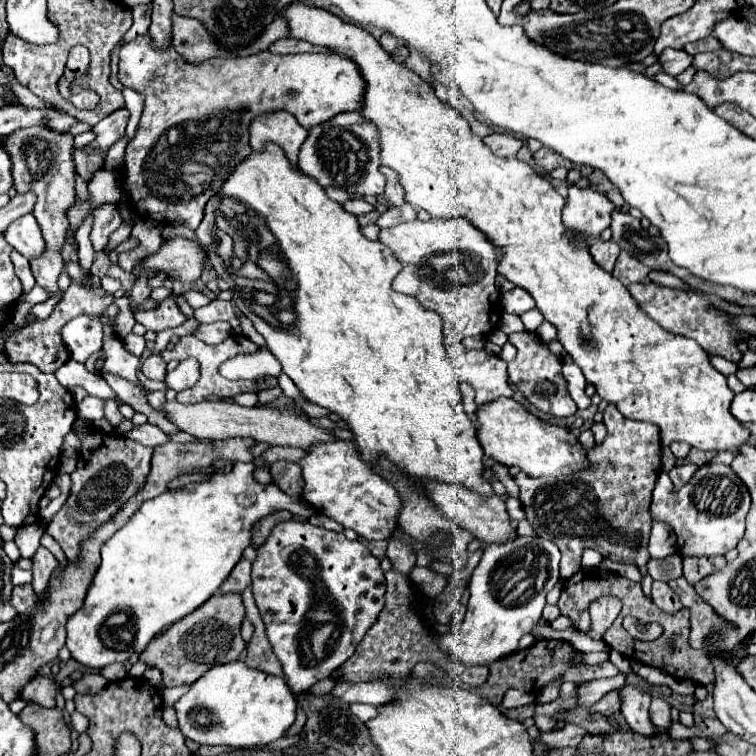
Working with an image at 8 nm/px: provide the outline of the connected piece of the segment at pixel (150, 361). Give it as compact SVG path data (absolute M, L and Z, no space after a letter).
M147 341L147 350L151 350L151 354L145 358L143 362L143 374L151 380L165 380L165 374L167 374L167 362L161 358L159 352L155 352L153 348L155 344L151 341Z

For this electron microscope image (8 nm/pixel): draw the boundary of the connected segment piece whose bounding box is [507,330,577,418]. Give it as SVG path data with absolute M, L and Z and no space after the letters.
M523 330L523 332L509 334L507 338L517 348L517 356L515 356L513 362L509 362L507 372L509 372L509 378L517 382L517 388L525 394L525 398L535 408L539 408L541 412L549 412L557 418L573 416L577 412L577 404L571 400L569 390L567 390L567 382L561 376L561 360L557 356L553 356L549 352L547 344L541 342L537 338L537 334L533 334L533 332Z

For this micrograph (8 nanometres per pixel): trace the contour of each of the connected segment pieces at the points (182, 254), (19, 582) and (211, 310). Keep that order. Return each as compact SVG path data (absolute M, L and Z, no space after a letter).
M173 238L163 242L157 254L143 260L141 266L163 270L173 280L181 282L197 282L203 270L209 266L205 248L195 238Z
M13 568L11 570L11 580L15 586L23 586L23 584L29 584L31 582L31 572L29 570L21 570L21 568Z
M213 300L209 306L205 308L199 308L195 310L195 320L199 324L211 324L211 322L217 322L217 320L233 320L235 318L235 308L231 302L225 302L225 300Z

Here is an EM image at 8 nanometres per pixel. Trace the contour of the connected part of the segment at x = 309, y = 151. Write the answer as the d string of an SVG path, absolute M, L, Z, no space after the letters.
M361 112L337 114L333 120L327 120L325 124L313 126L309 130L309 136L299 152L299 168L303 174L313 176L321 186L335 186L349 194L361 194L361 196L369 194L369 196L375 196L379 204L389 206L387 200L383 200L385 176L379 172L379 136L377 134L379 132L377 132L375 124L367 124L367 120L363 120Z

